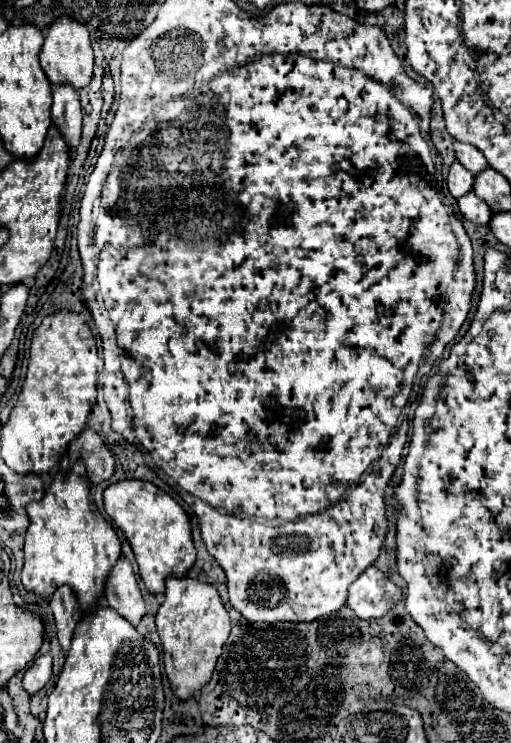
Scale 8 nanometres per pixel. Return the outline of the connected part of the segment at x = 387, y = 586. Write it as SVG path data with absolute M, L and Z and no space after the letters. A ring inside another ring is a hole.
M368 566L348 590L346 606L362 620L382 618L402 600L402 592L376 566Z

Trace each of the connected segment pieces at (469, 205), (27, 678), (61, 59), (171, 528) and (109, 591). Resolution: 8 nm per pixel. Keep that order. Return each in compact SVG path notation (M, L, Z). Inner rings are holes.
M468 192L466 196L458 198L458 208L462 216L474 224L488 224L492 218L492 210L484 200L480 200L474 192Z
M44 654L34 660L34 664L24 672L24 690L32 696L42 690L52 676L52 656Z
M68 16L58 18L48 28L48 36L40 52L40 66L46 78L52 84L70 84L74 90L80 90L88 86L88 82L92 80L92 64L94 64L94 56L92 56L92 46L90 46L86 26Z
M122 480L118 484L110 484L104 490L104 510L112 518L114 526L118 530L122 530L126 540L130 542L132 552L134 552L136 562L138 562L138 574L140 574L140 578L150 594L162 594L166 578L170 578L170 576L182 578L192 568L192 564L196 560L196 548L192 544L190 518L176 500L172 500L162 490L158 490L154 484L144 482L144 480Z
M118 560L116 568L112 570L112 576L108 578L108 588L106 588L106 602L132 626L138 626L140 620L144 618L146 614L144 600L128 560Z

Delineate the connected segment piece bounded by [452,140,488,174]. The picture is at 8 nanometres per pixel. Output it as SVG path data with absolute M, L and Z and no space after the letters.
M454 140L454 146L452 146L452 148L454 148L456 158L460 160L460 164L464 164L472 174L480 174L480 172L488 166L484 154L482 154L476 146L464 144L464 142L456 142L456 140Z

